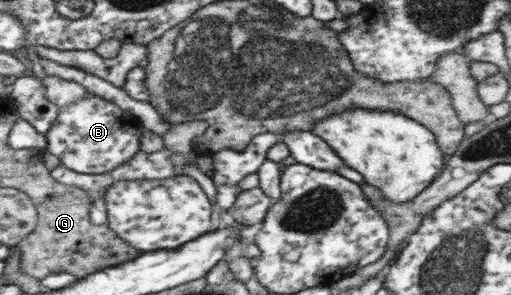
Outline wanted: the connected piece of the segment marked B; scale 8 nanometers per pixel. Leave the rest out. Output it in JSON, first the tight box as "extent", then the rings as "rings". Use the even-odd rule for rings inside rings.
{"extent":[44,95,141,174],"rings":[[[97,95],[61,106],[61,113],[44,134],[45,151],[60,159],[67,169],[85,174],[109,172],[131,159],[140,149],[141,128],[130,113]]]}

